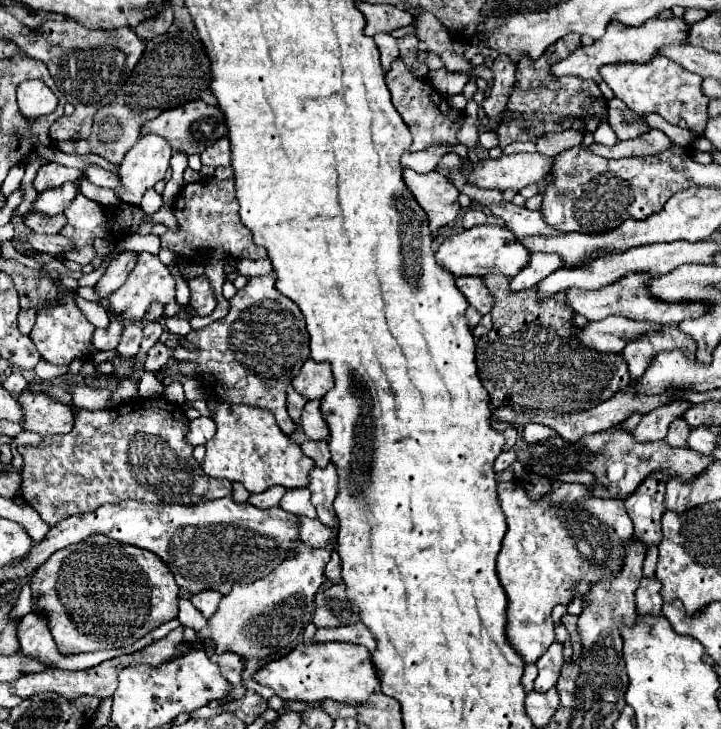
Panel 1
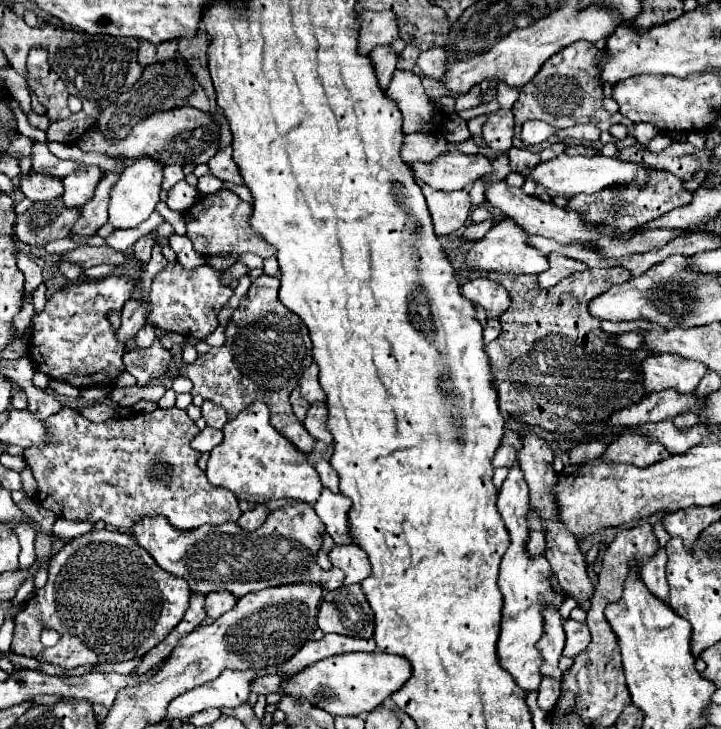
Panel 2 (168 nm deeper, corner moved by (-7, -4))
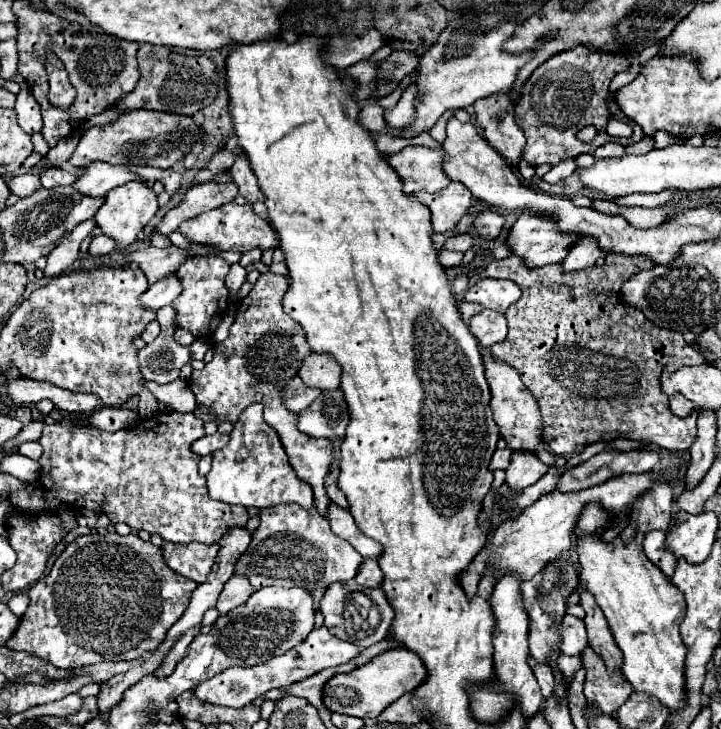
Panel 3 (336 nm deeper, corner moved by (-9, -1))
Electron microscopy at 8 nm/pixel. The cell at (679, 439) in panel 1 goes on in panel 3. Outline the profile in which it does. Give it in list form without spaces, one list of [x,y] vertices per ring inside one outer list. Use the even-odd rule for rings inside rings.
[[[683,395],[669,397],[669,407],[677,417],[687,417],[693,413],[693,403],[689,399],[683,399]]]

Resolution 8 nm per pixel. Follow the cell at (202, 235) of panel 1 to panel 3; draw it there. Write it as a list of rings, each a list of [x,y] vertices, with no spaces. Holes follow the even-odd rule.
[[[235,201],[231,203],[225,203],[223,207],[217,207],[217,209],[211,209],[203,215],[197,215],[195,219],[187,219],[179,225],[179,231],[183,235],[187,235],[191,241],[197,241],[197,243],[205,243],[205,245],[211,245],[219,251],[249,251],[249,249],[273,249],[275,243],[277,243],[277,235],[275,235],[275,229],[271,227],[269,221],[265,221],[263,217],[259,217],[251,205],[237,205]]]

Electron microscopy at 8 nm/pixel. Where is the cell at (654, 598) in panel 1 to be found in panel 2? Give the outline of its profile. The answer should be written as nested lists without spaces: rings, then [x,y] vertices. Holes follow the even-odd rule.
[[[659,548],[641,566],[641,578],[643,578],[645,586],[657,598],[661,598],[663,602],[667,602],[667,596],[669,596],[669,586],[667,586],[667,578],[665,578],[665,566],[667,566],[667,552],[665,552],[665,548]]]

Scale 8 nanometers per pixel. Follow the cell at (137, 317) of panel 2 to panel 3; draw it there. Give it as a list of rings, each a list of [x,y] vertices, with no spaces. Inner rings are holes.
[[[169,275],[161,279],[159,283],[151,285],[143,295],[141,295],[141,305],[147,309],[161,309],[165,305],[171,305],[171,301],[181,293],[181,283],[175,275]]]

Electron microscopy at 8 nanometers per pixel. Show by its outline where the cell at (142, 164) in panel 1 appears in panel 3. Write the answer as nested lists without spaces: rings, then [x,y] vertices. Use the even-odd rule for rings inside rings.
[[[131,181],[111,189],[111,193],[105,197],[105,203],[95,213],[95,221],[105,235],[117,241],[117,249],[127,249],[137,239],[139,231],[155,217],[157,209],[159,209],[159,203],[153,187],[147,181]]]

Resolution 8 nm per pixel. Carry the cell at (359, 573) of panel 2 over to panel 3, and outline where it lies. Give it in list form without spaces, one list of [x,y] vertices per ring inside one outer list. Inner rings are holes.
[[[363,559],[357,575],[355,575],[357,585],[361,587],[381,587],[383,573],[379,569],[379,563],[375,559]]]

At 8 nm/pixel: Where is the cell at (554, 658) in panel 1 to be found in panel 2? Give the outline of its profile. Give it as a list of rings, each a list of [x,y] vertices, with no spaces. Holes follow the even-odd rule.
[[[545,606],[543,608],[543,622],[545,622],[545,630],[541,640],[535,644],[537,650],[541,652],[543,664],[541,664],[541,674],[549,676],[549,678],[557,678],[561,680],[563,672],[559,670],[557,662],[559,656],[563,652],[565,646],[565,632],[563,632],[563,618],[559,614],[559,610],[555,606]]]

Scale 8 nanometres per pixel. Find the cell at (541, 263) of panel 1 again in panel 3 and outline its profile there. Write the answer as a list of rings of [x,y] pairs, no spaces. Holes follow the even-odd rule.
[[[581,239],[573,247],[569,247],[569,253],[563,259],[561,267],[563,267],[563,271],[577,271],[583,267],[593,267],[599,257],[605,257],[605,253],[599,249],[599,245],[593,239]]]

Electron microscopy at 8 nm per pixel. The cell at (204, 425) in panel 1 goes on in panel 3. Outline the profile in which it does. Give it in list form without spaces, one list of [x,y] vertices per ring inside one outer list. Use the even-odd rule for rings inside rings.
[[[215,433],[215,435],[205,435],[205,437],[201,437],[201,439],[197,439],[195,443],[193,443],[193,451],[197,453],[197,455],[209,455],[209,453],[213,453],[213,451],[217,451],[217,449],[221,449],[221,447],[225,447],[229,443],[229,435],[223,435],[223,433]]]

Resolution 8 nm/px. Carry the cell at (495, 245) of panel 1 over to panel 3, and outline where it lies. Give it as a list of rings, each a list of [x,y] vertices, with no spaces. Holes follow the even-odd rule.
[[[523,211],[505,239],[511,255],[519,255],[527,267],[543,267],[549,263],[561,263],[567,255],[567,247],[575,243],[575,237],[561,235],[555,223],[547,217],[531,215]]]

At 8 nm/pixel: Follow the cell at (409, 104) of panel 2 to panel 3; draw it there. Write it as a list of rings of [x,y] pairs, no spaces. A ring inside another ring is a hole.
[[[411,83],[399,103],[393,109],[385,111],[385,123],[391,127],[411,127],[413,119],[415,119],[415,97],[417,97],[417,85]]]

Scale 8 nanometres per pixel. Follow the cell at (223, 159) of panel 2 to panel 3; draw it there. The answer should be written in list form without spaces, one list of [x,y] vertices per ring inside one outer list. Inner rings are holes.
[[[243,153],[237,155],[233,167],[229,167],[229,169],[225,171],[225,175],[239,187],[239,193],[241,193],[249,203],[253,203],[253,201],[263,201],[263,193],[261,193],[261,189],[259,189],[259,185],[257,185],[257,177],[255,177],[255,173],[251,171],[249,161],[247,161],[247,157],[245,157]]]

